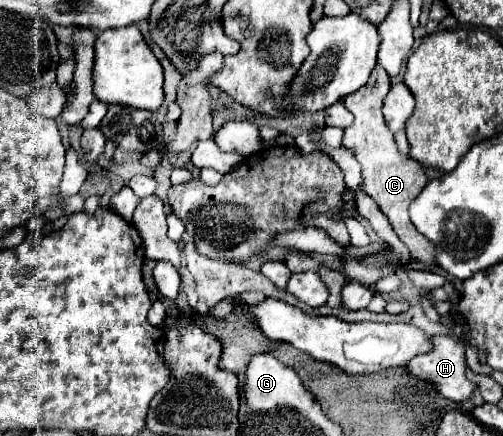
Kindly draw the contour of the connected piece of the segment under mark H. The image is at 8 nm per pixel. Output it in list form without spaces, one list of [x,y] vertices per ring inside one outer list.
[[[432,335],[430,337],[434,349],[430,353],[424,353],[420,357],[414,357],[406,369],[412,377],[420,379],[420,381],[426,381],[430,383],[434,389],[440,391],[440,395],[444,395],[446,399],[454,401],[454,403],[460,403],[460,401],[466,401],[472,397],[472,391],[476,389],[476,385],[472,381],[466,379],[466,357],[464,357],[464,345],[450,337],[450,335]]]

